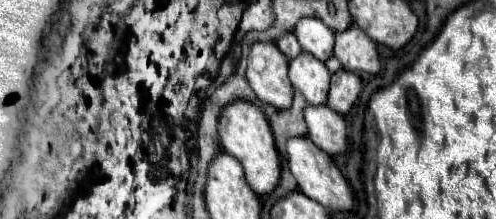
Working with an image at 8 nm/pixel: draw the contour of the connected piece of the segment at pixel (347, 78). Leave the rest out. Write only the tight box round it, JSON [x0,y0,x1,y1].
[326,68,362,114]

